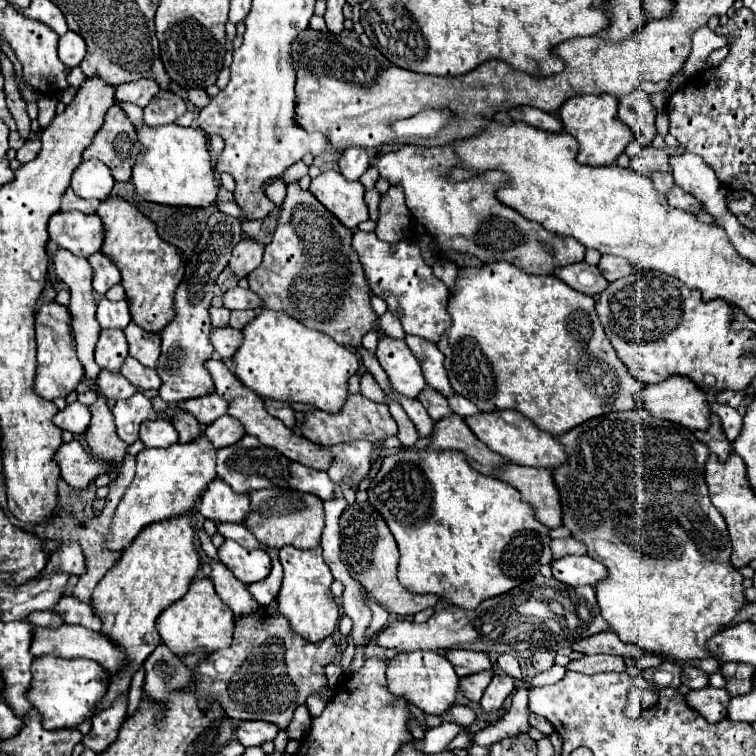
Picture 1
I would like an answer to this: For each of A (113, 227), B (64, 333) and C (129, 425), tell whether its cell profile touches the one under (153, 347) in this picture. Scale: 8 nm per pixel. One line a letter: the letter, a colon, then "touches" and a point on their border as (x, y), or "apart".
A: touches (144, 328)
B: apart
C: apart

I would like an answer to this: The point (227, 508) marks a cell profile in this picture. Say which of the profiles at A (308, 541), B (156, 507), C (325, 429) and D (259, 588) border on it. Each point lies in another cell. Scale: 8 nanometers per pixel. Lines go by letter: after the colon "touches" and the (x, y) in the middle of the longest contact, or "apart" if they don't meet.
A: touches (249, 507)
B: touches (203, 493)
C: apart
D: apart

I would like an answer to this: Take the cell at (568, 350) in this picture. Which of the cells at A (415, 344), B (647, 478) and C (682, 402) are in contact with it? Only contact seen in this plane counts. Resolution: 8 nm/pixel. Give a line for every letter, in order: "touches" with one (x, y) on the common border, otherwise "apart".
A: touches (445, 368)
B: touches (596, 416)
C: touches (637, 395)

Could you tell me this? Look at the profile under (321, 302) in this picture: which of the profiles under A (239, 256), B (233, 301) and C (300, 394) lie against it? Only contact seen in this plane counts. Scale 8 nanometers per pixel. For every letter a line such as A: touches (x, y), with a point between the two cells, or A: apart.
A: touches (259, 264)
B: touches (257, 295)
C: touches (308, 327)

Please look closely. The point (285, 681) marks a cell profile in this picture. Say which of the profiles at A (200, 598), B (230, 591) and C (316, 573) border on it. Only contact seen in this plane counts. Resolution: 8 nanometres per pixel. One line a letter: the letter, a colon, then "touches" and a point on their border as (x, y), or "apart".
A: touches (231, 642)
B: touches (249, 614)
C: touches (295, 630)

